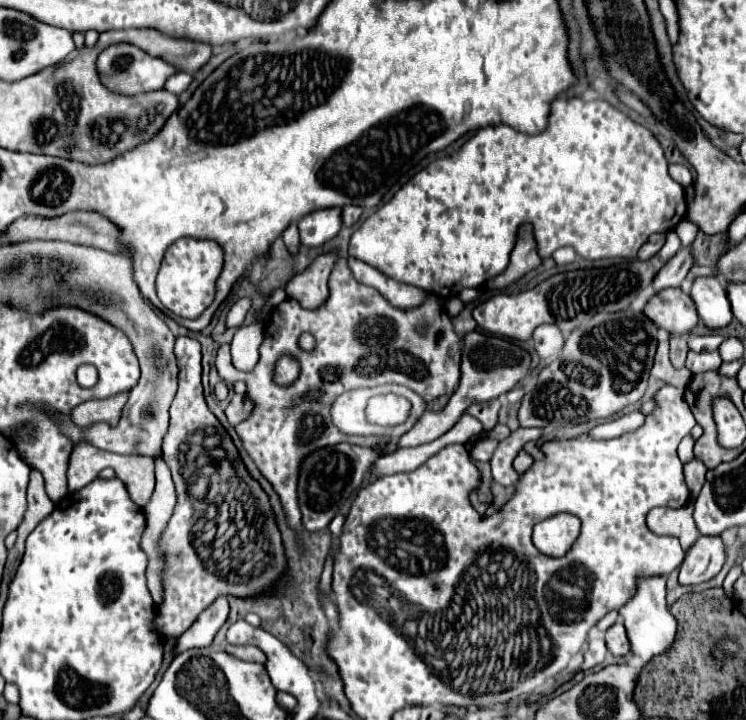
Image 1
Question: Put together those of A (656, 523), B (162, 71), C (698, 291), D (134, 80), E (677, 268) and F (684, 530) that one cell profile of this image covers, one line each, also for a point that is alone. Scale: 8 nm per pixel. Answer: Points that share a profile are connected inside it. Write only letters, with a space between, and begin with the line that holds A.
A F
B D
C
E

